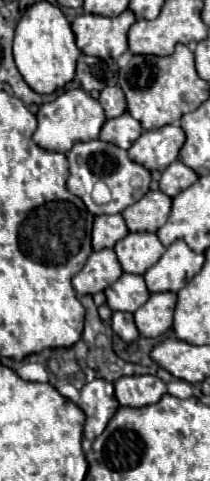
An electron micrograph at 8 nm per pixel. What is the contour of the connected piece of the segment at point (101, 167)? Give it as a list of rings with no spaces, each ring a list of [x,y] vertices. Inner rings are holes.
[[[87,141],[87,143],[77,143],[73,145],[73,149],[67,153],[67,159],[69,159],[69,167],[71,167],[71,175],[67,179],[67,189],[77,195],[85,205],[87,209],[93,213],[93,215],[111,215],[111,213],[121,213],[125,207],[133,205],[135,201],[139,201],[147,191],[149,191],[149,183],[151,183],[151,173],[143,167],[143,165],[137,165],[133,163],[129,157],[127,157],[127,151],[119,149],[117,145],[113,143],[105,143],[105,141]],[[97,181],[103,181],[109,189],[111,189],[111,195],[113,199],[105,205],[95,205],[93,199],[91,199],[91,191],[93,191],[93,185]]]

